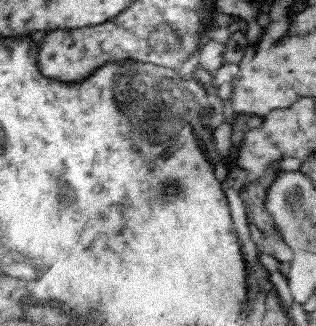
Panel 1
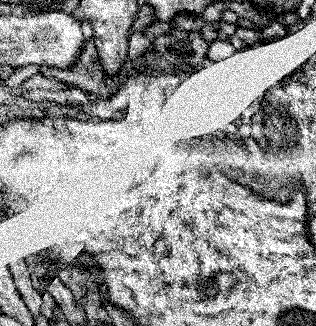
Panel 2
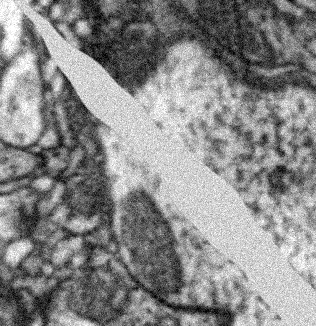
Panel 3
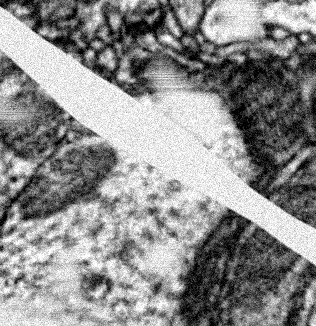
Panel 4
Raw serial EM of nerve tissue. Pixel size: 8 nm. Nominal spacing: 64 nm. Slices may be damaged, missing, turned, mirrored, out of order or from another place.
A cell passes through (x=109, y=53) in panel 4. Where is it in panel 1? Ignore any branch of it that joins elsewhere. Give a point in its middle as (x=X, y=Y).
(x=210, y=58)

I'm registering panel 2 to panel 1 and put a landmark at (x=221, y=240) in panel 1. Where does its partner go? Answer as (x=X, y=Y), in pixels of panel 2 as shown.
(x=51, y=132)

